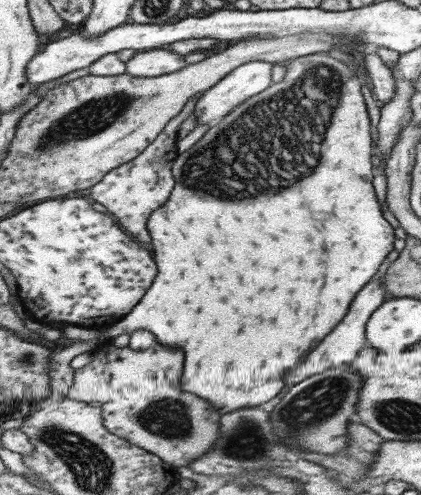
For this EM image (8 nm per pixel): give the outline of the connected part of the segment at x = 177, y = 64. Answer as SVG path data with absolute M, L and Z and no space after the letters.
M154 49L139 52L126 62L127 74L139 78L153 78L177 72L189 66L185 61L185 55L179 55L168 49Z

